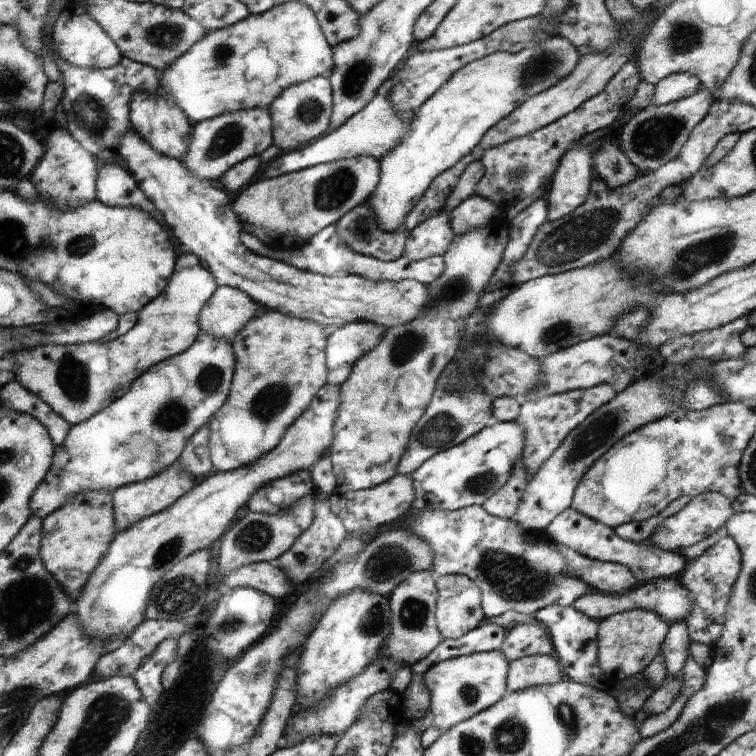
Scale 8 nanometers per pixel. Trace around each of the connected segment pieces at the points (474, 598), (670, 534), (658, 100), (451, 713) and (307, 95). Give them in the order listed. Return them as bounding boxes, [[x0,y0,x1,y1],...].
[[436,575,486,639],[649,491,734,552],[650,73,703,106],[411,651,510,733],[271,77,334,152]]

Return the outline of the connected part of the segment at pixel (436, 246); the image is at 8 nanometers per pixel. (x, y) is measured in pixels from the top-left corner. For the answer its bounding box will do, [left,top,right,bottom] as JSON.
[406,211,454,260]

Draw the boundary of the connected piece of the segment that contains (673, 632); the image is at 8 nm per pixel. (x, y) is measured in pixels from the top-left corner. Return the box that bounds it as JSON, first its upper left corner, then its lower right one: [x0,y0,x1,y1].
[661,620,691,675]

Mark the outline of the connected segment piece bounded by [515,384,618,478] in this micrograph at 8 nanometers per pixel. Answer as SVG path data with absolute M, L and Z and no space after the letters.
M602 384L589 390L576 390L548 397L526 400L519 409L516 423L526 429L526 444L523 452L523 462L528 470L529 478L538 468L560 448L568 434L572 433L588 416L611 402L618 392L608 384Z

